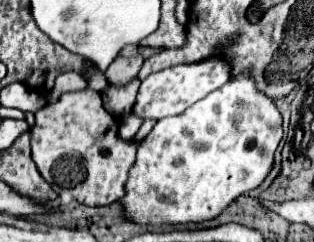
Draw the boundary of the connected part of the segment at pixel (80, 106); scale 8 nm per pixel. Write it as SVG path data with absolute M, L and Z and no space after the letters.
M82 89L74 93L62 93L58 101L46 103L34 113L36 121L30 129L30 145L32 145L32 159L40 171L40 175L50 183L50 187L60 195L62 191L68 191L78 203L84 205L110 205L126 195L126 181L128 173L136 161L136 151L142 145L142 141L134 139L122 139L118 135L120 121L116 115L104 109L102 95L94 89Z

